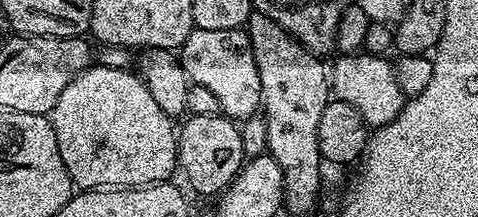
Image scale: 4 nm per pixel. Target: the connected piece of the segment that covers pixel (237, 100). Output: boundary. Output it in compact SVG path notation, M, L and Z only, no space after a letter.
M242 28L232 30L194 29L180 49L182 68L191 83L202 85L215 94L219 111L241 122L255 115L261 107L262 87L252 54L249 33Z

